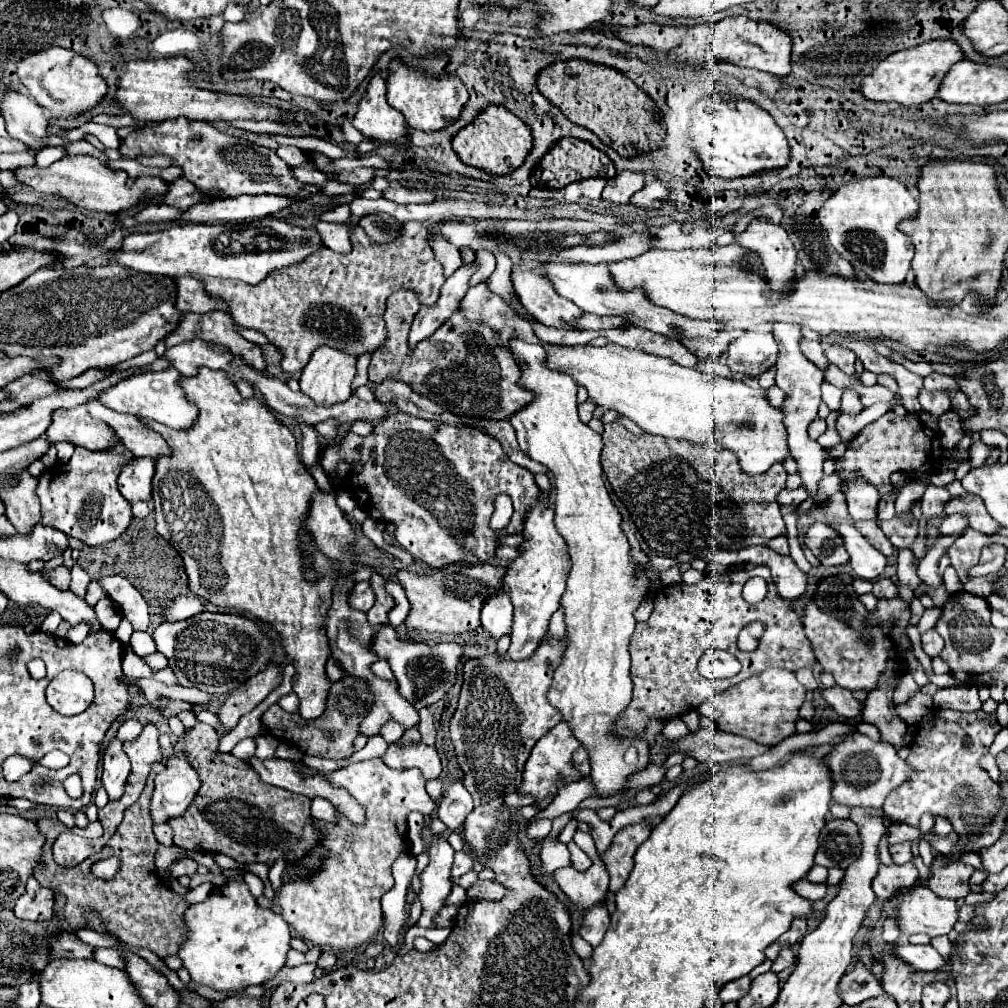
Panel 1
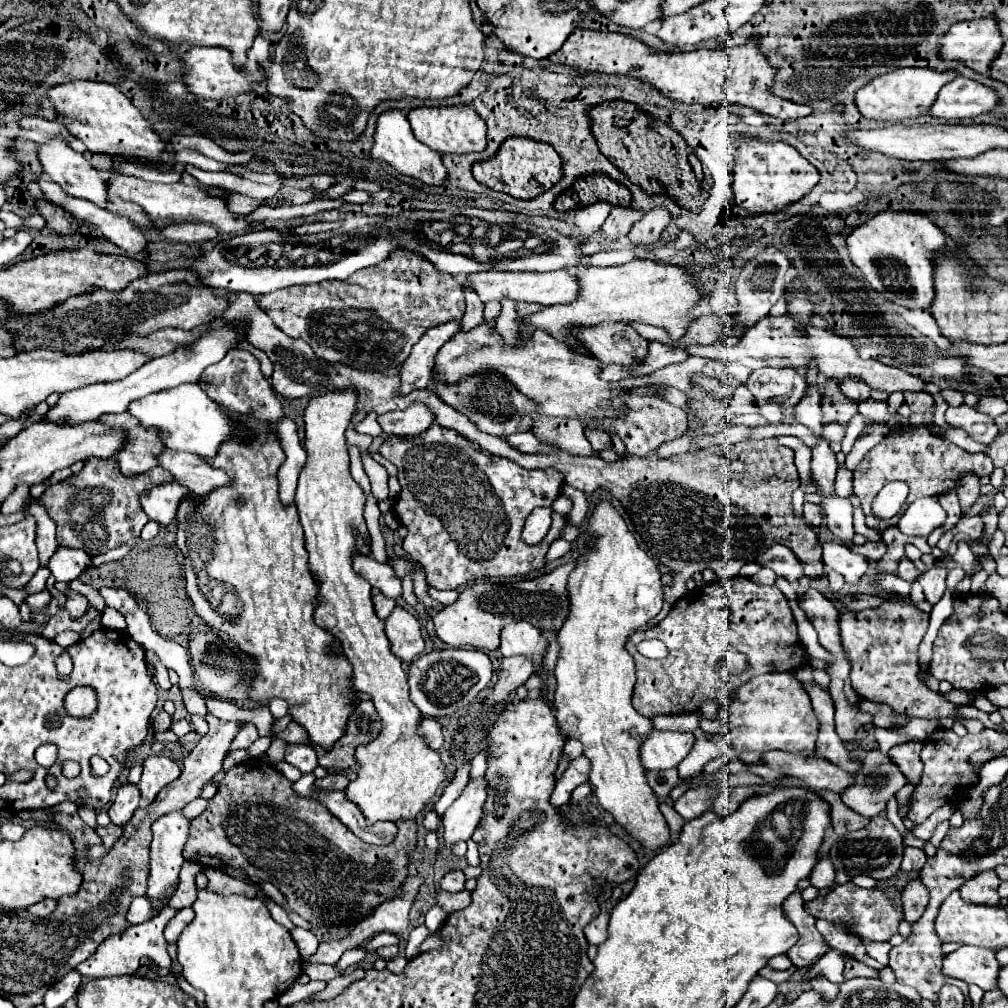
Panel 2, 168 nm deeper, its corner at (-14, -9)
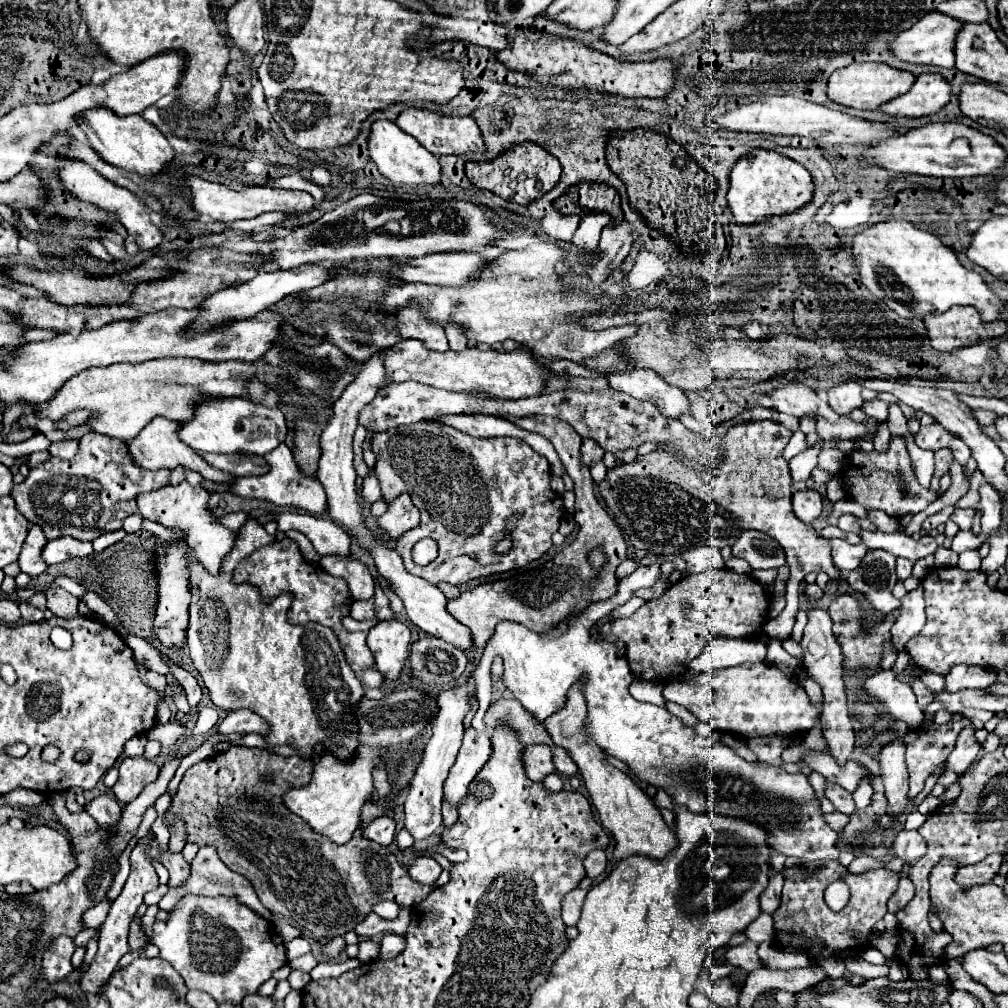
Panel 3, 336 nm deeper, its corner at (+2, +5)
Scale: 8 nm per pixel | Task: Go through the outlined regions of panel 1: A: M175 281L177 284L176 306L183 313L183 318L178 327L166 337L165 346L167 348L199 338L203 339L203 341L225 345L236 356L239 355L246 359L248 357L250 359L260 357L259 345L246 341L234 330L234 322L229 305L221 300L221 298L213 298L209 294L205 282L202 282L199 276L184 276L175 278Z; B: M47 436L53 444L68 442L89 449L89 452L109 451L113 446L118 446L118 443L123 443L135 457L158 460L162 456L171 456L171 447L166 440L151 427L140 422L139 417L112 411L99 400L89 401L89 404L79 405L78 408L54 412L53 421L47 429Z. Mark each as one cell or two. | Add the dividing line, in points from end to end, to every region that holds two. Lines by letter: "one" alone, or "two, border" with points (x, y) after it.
A: two, border (183, 314), (189, 311), (203, 313), (216, 309), (230, 314)
B: two, border (85, 404), (87, 411), (92, 416), (102, 420), (121, 442)

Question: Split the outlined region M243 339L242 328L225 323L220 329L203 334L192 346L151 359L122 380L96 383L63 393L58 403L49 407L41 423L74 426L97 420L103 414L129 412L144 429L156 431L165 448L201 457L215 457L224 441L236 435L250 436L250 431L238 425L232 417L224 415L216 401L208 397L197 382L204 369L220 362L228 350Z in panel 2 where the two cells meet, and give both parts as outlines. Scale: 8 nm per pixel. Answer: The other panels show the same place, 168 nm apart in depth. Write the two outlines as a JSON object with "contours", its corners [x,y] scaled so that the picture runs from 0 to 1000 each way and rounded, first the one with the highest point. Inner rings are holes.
{"contours":[[[[223,320],[223,323],[218,326],[201,331],[195,339],[190,340],[190,343],[175,346],[171,351],[150,356],[121,377],[95,380],[63,390],[60,392],[58,400],[49,404],[50,407],[41,420],[73,423],[93,418],[102,411],[126,409],[131,398],[143,395],[148,391],[175,385],[179,381],[195,380],[202,366],[218,359],[226,350],[226,347],[234,344],[236,338],[241,336],[240,325],[229,323],[229,320]]],[[[195,380],[179,381],[175,385],[138,395],[128,401],[126,409],[136,415],[143,426],[155,428],[164,444],[199,453],[213,453],[217,442],[231,433],[248,433],[248,428],[236,422],[230,414],[222,412],[214,398],[206,394]]]]}

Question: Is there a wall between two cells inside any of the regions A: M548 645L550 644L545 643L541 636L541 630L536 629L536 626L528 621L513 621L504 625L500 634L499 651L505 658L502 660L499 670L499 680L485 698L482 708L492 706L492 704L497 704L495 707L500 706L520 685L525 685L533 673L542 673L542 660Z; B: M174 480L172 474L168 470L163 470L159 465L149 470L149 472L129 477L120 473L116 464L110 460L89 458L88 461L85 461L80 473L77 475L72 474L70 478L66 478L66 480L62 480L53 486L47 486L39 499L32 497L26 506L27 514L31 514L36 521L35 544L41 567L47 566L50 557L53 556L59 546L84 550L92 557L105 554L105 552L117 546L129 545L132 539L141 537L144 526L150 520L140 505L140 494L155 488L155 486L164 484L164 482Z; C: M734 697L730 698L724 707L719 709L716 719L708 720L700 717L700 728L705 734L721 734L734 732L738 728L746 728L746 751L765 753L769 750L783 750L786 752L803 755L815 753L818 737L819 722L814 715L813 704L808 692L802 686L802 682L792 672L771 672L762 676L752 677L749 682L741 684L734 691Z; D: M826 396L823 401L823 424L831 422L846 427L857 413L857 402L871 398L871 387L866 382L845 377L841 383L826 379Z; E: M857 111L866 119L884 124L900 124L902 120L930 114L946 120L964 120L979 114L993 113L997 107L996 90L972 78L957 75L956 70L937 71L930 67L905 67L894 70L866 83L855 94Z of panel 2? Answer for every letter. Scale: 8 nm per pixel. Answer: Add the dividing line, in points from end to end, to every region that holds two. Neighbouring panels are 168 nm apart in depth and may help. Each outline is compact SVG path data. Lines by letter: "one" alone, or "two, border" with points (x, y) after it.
A: two, border (505, 658), (516, 654), (528, 656), (533, 662), (535, 672)
B: two, border (40, 499), (47, 513), (55, 522), (55, 537), (59, 545)
C: one
D: two, border (839, 383), (839, 389), (856, 403)
E: two, border (957, 75), (939, 90), (928, 110), (929, 112)

